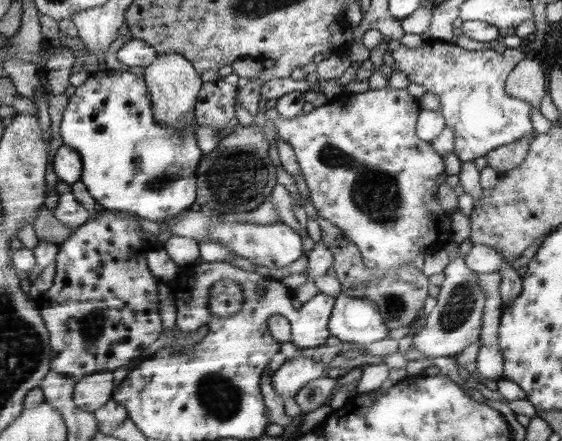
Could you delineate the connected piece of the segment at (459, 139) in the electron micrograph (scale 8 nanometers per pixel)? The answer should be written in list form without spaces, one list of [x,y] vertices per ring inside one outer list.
[[[430,39],[417,48],[401,45],[391,52],[394,59],[393,69],[404,71],[410,83],[424,85],[426,92],[430,91],[440,99],[439,110],[445,117],[448,127],[454,129],[455,144],[452,155],[458,156],[462,163],[474,161],[477,157],[485,157],[490,151],[508,143],[517,142],[527,135],[535,133],[532,121],[532,104],[530,102],[510,97],[505,92],[505,83],[509,73],[528,58],[537,57],[534,53],[527,53],[519,48],[507,47],[505,53],[498,53],[494,49],[468,51],[454,42],[441,42]]]

